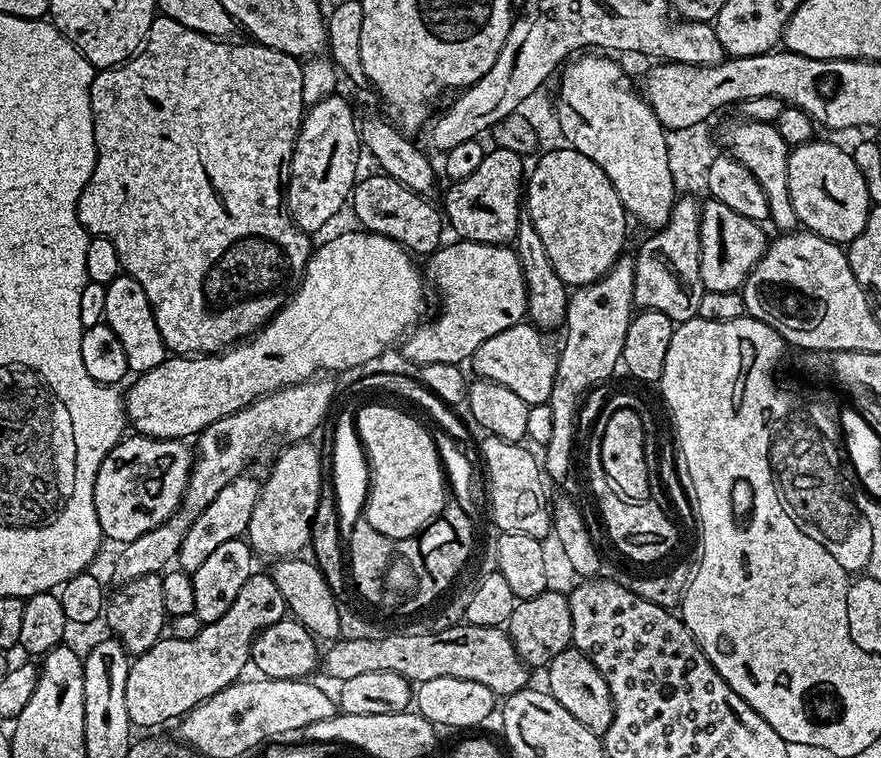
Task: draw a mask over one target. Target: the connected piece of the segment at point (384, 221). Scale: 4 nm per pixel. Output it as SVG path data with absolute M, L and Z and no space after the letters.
M375 174L376 176L368 176L357 179L356 186L352 190L350 197L350 212L360 219L359 227L369 232L377 232L380 236L390 238L394 242L398 242L404 248L413 254L431 254L441 247L442 241L445 239L446 220L442 215L441 209L436 208L431 203L431 199L425 198L417 194L414 190L410 190L406 185L399 184L393 176L383 174Z

